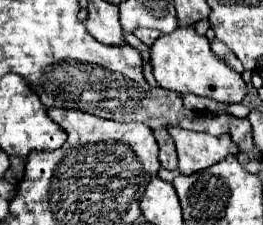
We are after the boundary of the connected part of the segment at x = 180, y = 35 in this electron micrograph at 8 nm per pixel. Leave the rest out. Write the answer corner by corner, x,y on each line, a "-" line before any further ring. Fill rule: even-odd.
192,25
178,27
170,35
160,35
150,47
150,61
154,77
164,89
178,93
194,93
226,103
240,103
246,95
246,83
242,81
242,77
234,73
224,61
214,57
208,39
196,35

